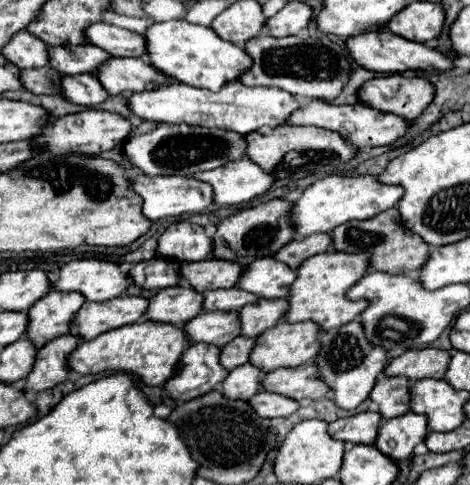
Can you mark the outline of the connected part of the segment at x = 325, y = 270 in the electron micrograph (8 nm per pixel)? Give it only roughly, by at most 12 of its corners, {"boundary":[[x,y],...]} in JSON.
{"boundary":[[325,252],[303,260],[289,286],[285,322],[323,332],[367,306],[345,292],[367,254]]}

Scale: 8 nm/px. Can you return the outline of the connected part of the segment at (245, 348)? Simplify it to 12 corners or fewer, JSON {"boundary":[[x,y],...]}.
{"boundary":[[237,336],[221,348],[229,372],[247,364],[253,338]]}

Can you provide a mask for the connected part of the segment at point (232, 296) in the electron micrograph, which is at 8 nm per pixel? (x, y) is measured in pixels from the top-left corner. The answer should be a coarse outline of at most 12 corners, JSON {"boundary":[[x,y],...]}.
{"boundary":[[209,290],[203,310],[237,312],[259,298],[239,290]]}

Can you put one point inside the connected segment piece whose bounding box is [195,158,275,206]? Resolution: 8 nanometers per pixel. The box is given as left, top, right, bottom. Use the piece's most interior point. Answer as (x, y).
(241, 181)

